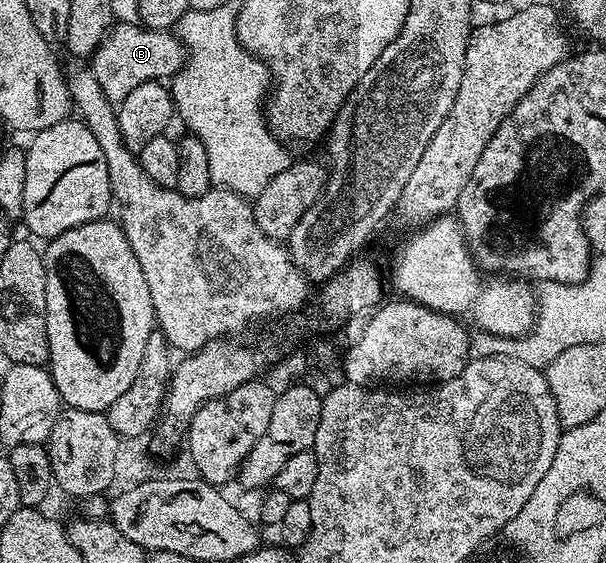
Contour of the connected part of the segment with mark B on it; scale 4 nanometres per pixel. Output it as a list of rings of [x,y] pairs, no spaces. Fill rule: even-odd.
[[[139,23],[113,24],[104,34],[104,42],[90,58],[90,68],[102,86],[102,91],[114,103],[119,103],[138,87],[138,83],[171,79],[184,68],[186,50],[175,32],[166,29],[146,29]]]

